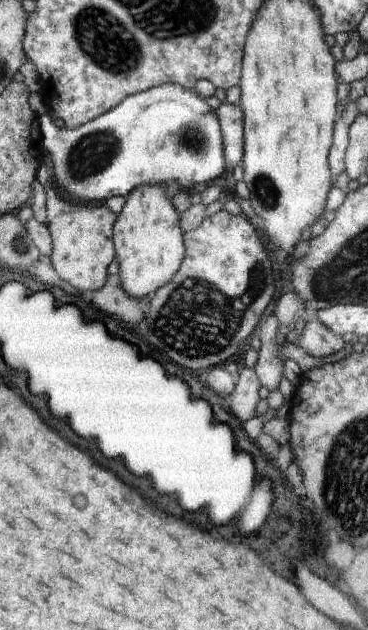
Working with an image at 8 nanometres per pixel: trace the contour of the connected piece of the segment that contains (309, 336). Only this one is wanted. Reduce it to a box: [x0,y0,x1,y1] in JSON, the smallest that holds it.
[298,320,344,357]

